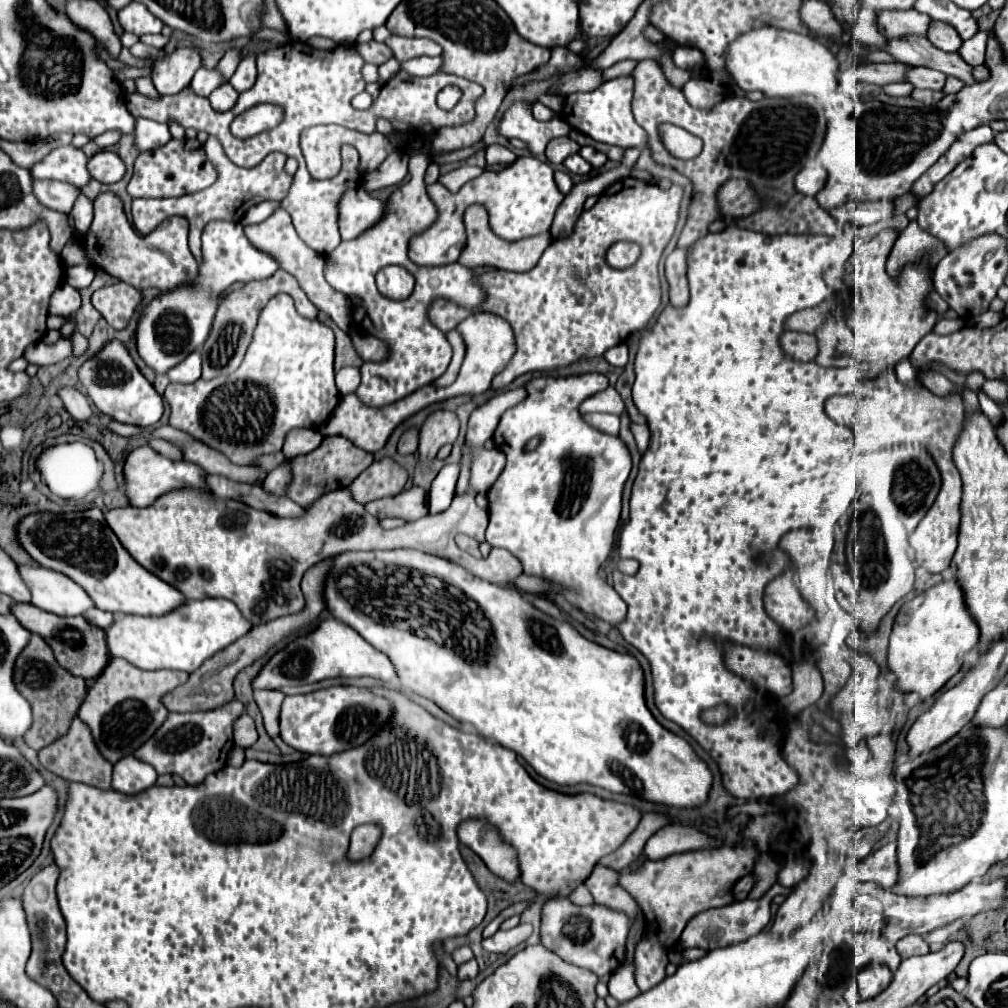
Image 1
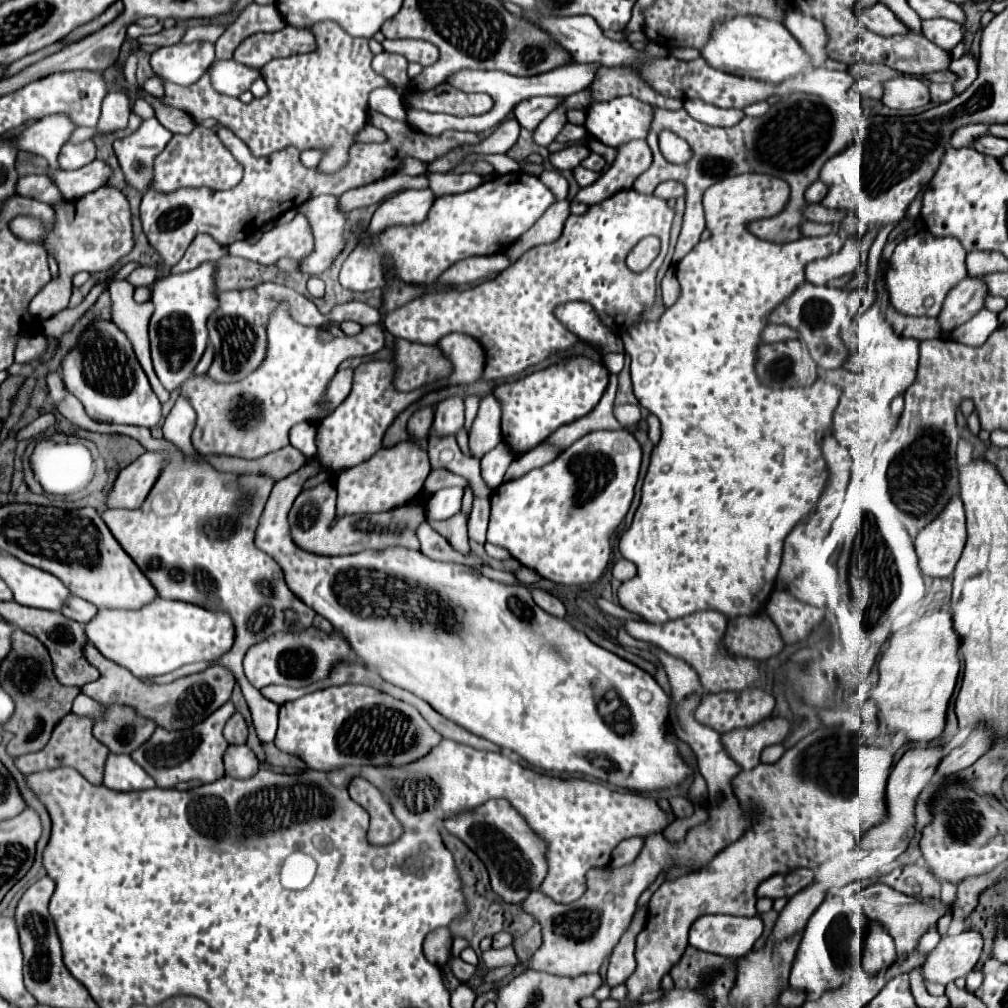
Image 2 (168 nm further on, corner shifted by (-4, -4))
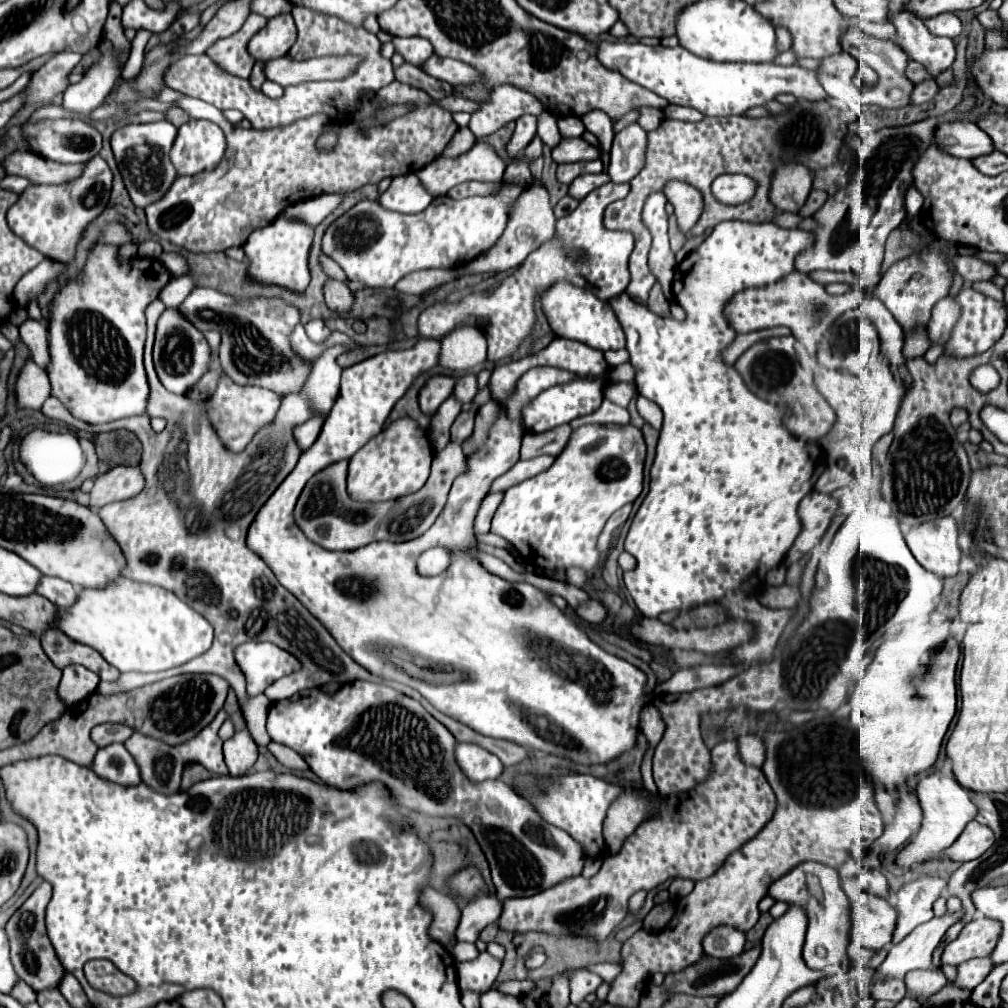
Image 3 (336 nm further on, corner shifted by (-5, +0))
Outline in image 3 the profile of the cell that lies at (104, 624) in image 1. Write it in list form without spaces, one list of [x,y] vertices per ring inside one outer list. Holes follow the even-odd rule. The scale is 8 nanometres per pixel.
[[[42,577],[36,593],[44,595],[60,609],[68,609],[78,601],[78,589],[72,583],[62,581],[58,577]]]

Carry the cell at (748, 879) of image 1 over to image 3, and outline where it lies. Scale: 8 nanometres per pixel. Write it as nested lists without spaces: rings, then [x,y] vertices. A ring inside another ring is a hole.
[[[802,863],[794,867],[790,873],[774,881],[768,889],[768,895],[786,901],[786,903],[798,903],[806,909],[810,925],[806,933],[806,943],[804,943],[804,963],[816,971],[822,971],[830,965],[842,965],[848,967],[850,959],[846,953],[848,941],[850,941],[850,901],[846,893],[840,887],[838,873],[832,867],[826,867],[822,863]]]

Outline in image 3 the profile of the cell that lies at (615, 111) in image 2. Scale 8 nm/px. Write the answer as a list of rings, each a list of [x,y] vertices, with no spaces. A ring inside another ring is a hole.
[[[638,107],[638,125],[644,129],[644,131],[654,131],[660,121],[664,119],[664,113],[662,109],[654,109],[654,107]]]

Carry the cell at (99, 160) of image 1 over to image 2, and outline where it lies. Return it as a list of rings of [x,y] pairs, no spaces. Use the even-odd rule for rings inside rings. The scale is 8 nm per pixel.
[[[99,159],[91,161],[89,165],[75,169],[75,171],[63,171],[63,169],[47,169],[49,179],[57,185],[63,197],[69,201],[83,197],[85,193],[91,193],[99,189],[101,185],[107,185],[111,177],[111,167]]]

